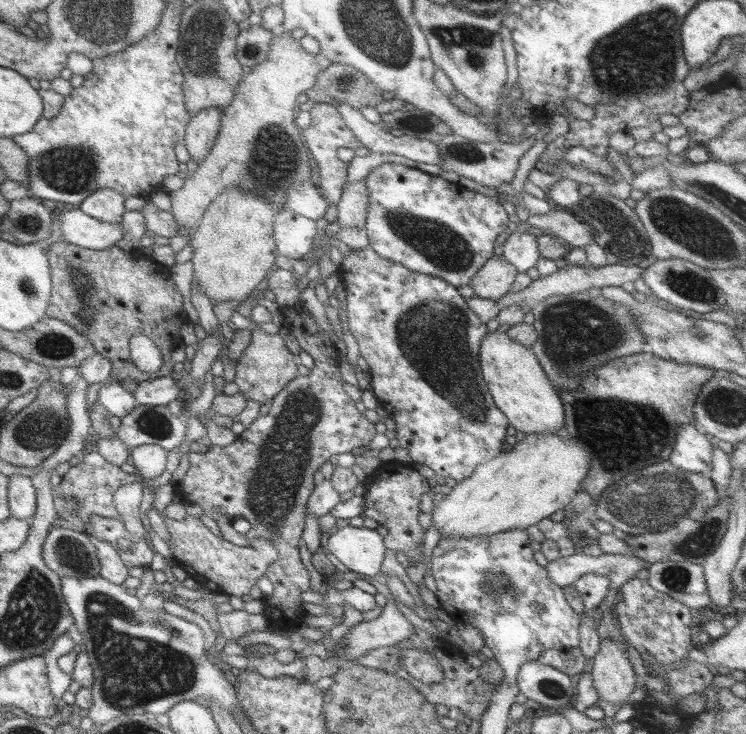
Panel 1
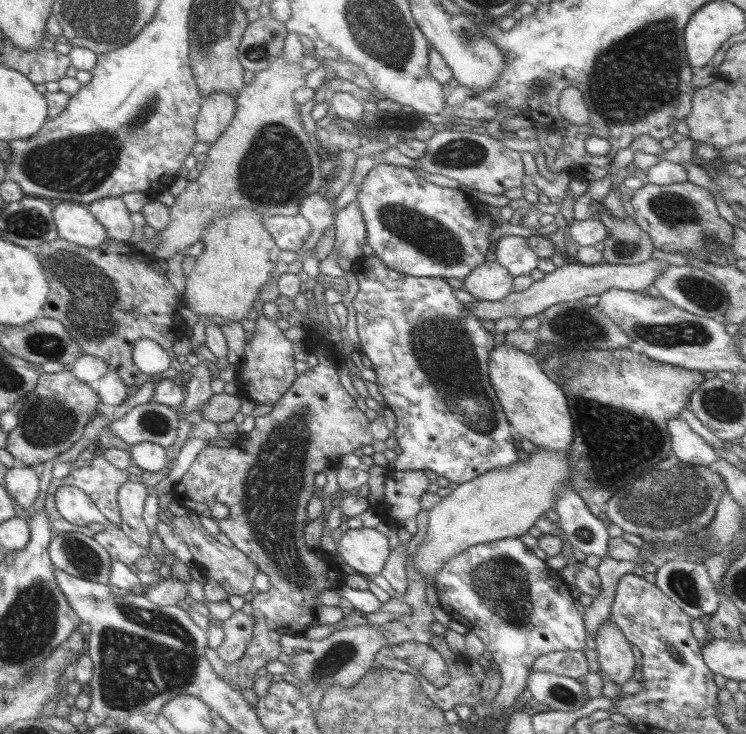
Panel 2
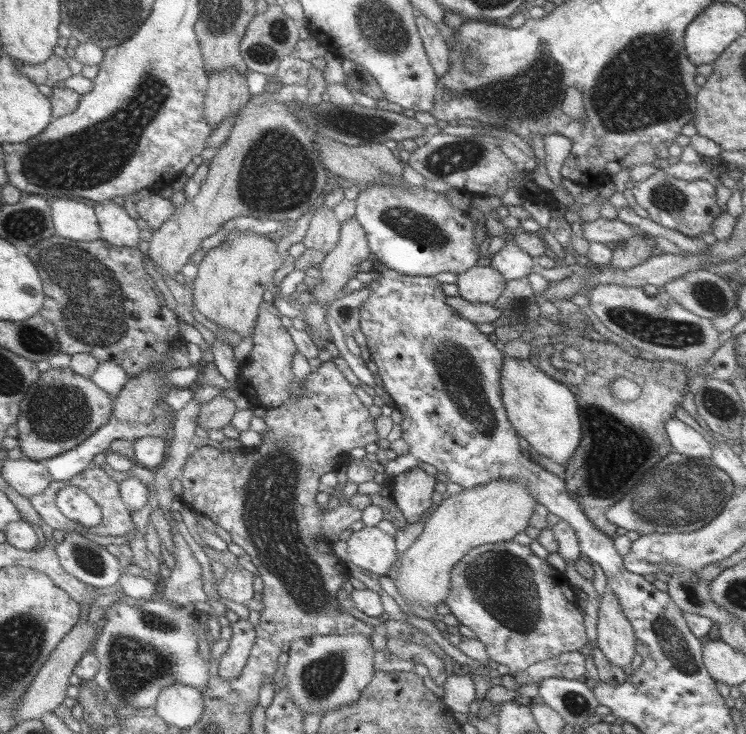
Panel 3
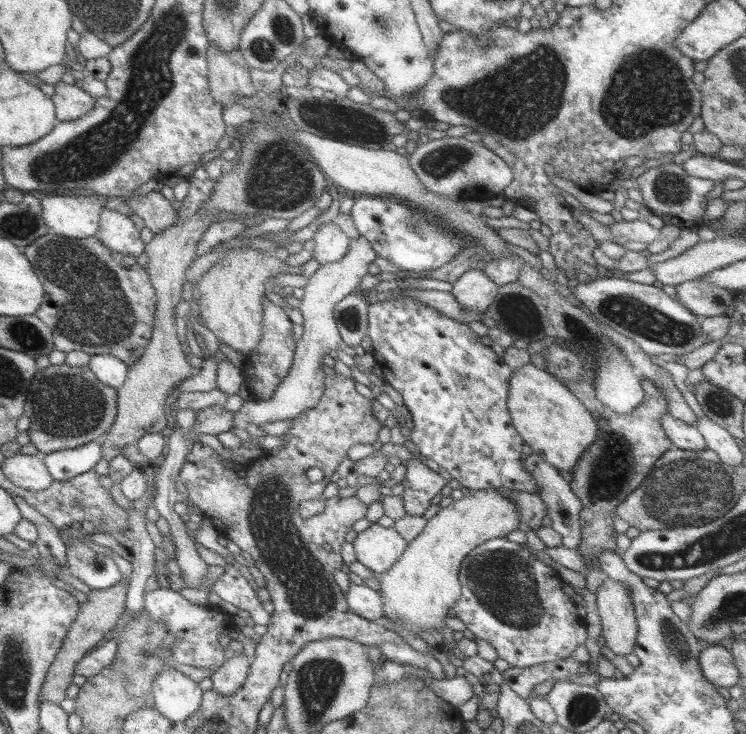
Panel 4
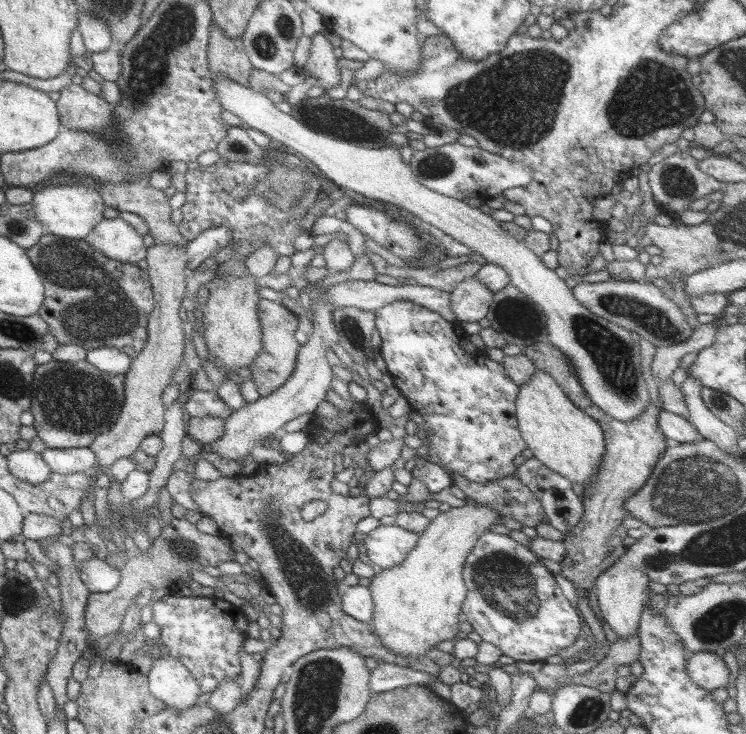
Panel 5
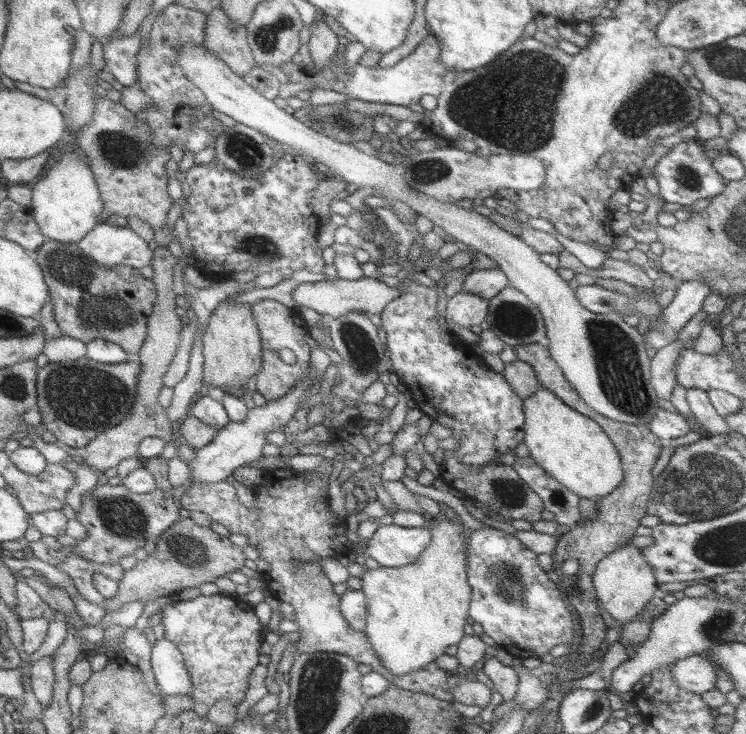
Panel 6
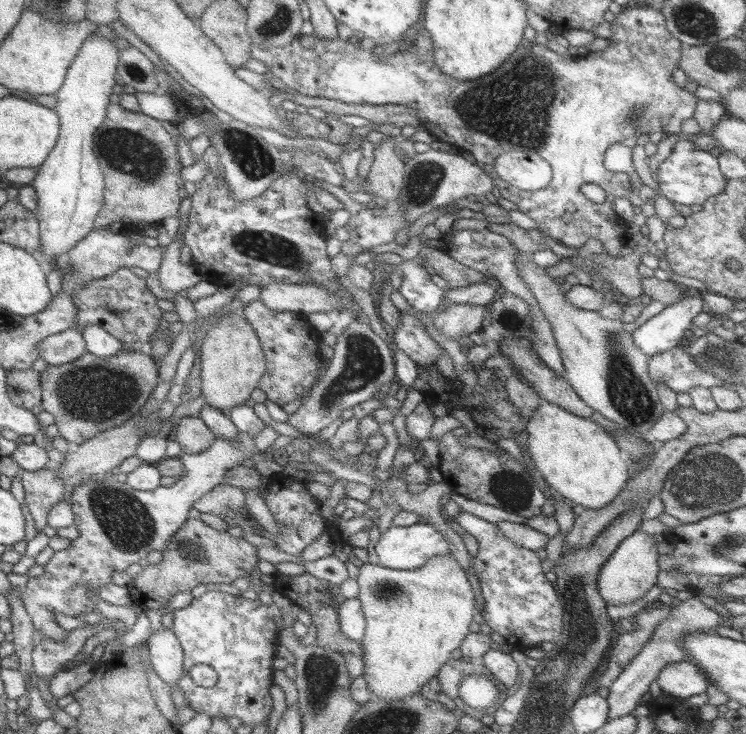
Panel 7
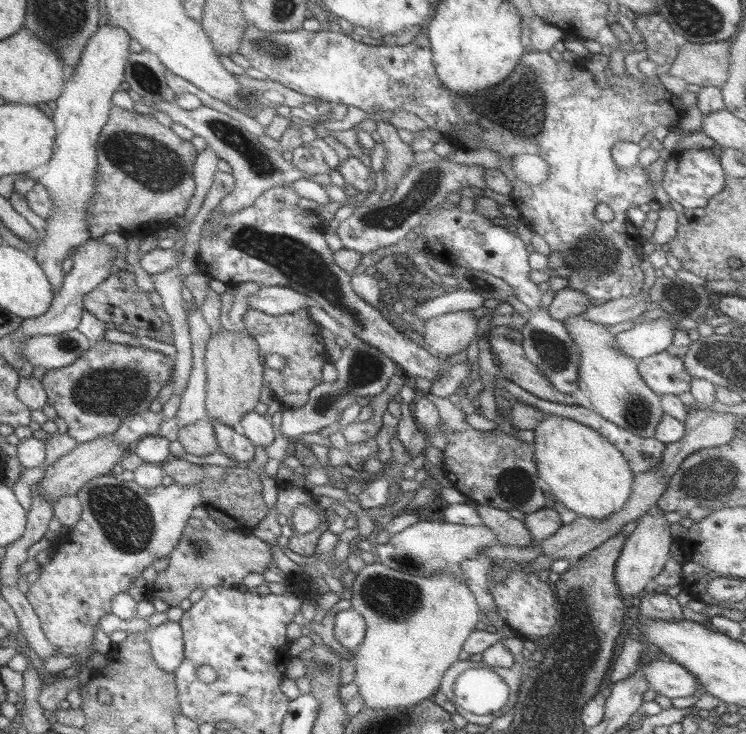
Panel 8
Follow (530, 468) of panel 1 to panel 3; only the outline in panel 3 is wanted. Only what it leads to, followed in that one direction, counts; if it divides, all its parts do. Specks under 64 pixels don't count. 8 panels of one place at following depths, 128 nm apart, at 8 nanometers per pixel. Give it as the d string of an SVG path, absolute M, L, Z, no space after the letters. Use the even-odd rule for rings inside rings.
M493 480L484 485L462 489L434 506L419 536L399 554L393 580L406 606L419 604L433 610L443 602L449 585L449 572L469 549L482 544L511 541L528 526L536 501L523 484L513 480Z

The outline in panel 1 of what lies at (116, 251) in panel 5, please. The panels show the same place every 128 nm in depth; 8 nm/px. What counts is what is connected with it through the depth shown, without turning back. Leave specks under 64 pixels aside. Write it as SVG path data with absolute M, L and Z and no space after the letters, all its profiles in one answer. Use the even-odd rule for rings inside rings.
M108 188L91 191L79 203L79 206L75 207L95 220L111 224L117 223L117 225L121 224L121 215L125 211L123 196Z

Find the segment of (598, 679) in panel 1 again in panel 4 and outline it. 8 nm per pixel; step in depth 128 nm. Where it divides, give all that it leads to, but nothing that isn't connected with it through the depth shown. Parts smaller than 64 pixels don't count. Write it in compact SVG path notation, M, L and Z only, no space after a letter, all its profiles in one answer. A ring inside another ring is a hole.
M606 578L595 592L595 603L604 646L613 654L625 657L636 643L637 622L628 589Z

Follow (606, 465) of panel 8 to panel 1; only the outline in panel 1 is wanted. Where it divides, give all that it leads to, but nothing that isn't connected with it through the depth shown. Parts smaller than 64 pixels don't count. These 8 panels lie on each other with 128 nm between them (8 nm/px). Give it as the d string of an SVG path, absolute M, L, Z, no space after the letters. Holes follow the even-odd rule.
M487 331L479 343L478 356L481 376L493 404L515 431L527 436L531 433L546 436L563 429L561 400L528 347L511 340L505 332Z

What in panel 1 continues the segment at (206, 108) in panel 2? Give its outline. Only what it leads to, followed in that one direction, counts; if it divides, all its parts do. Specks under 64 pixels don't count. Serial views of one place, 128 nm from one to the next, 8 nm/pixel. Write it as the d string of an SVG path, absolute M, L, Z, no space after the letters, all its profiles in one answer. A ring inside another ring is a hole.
M215 108L190 115L189 122L185 125L182 144L191 160L198 163L207 156L219 132L219 119L221 111Z

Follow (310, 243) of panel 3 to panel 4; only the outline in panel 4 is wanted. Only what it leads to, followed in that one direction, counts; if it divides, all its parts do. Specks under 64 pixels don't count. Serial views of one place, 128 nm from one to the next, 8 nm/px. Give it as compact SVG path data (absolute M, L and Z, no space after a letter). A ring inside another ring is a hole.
M331 221L321 223L312 234L312 259L319 265L336 261L347 251L349 238Z

